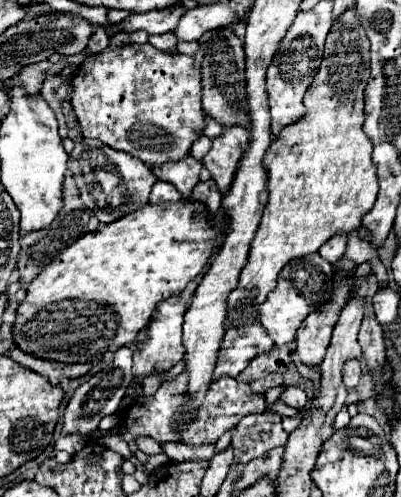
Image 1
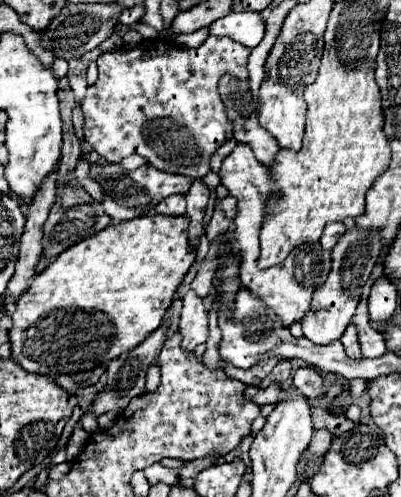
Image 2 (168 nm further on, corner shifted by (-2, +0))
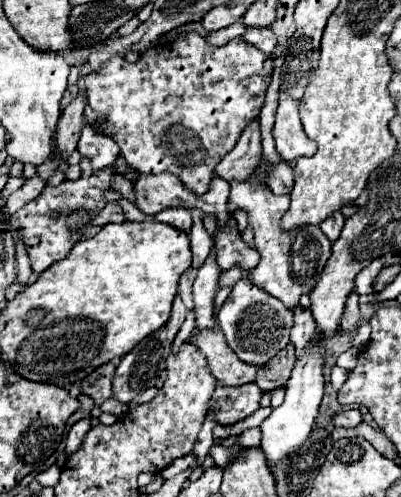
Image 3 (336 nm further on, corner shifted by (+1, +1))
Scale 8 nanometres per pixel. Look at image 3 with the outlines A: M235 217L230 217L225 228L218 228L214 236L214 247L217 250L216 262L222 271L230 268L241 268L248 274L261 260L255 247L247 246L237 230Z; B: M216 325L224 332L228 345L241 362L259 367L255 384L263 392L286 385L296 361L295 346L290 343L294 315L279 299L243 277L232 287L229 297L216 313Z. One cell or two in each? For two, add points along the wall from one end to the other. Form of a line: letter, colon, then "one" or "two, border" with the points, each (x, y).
A: one
B: two, border (290, 343), (287, 343), (270, 359), (258, 366)

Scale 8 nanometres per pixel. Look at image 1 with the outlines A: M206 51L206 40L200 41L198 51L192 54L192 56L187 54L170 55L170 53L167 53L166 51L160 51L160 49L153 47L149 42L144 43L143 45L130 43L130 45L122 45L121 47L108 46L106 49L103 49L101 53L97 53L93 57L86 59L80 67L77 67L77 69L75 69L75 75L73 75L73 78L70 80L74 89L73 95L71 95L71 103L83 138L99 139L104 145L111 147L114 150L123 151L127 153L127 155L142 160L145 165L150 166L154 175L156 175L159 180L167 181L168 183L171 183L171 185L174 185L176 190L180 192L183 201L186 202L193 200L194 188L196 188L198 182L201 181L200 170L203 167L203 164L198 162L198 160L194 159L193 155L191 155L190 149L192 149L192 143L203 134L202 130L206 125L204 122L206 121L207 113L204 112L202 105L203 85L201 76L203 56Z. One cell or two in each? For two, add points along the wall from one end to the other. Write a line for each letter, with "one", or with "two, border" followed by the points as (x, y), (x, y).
A: two, border (190, 155), (187, 154), (176, 161), (159, 165), (155, 164), (150, 167)

